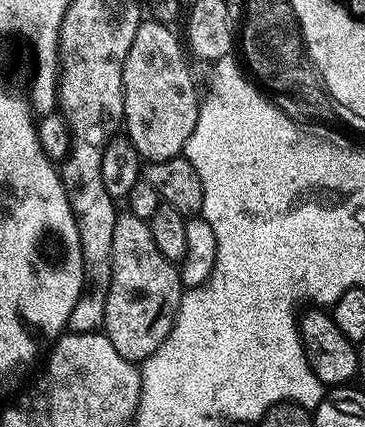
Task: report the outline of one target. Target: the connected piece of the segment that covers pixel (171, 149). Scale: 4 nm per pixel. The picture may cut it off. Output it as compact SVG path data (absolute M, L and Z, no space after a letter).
M140 22L137 37L133 37L133 45L129 45L129 53L125 57L123 66L125 135L135 147L140 160L147 163L180 158L183 155L183 146L189 141L189 133L193 133L199 116L201 95L200 92L195 92L195 83L191 80L190 69L187 68L188 56L185 54L184 44L180 36L178 39L171 31L174 30L166 23Z

